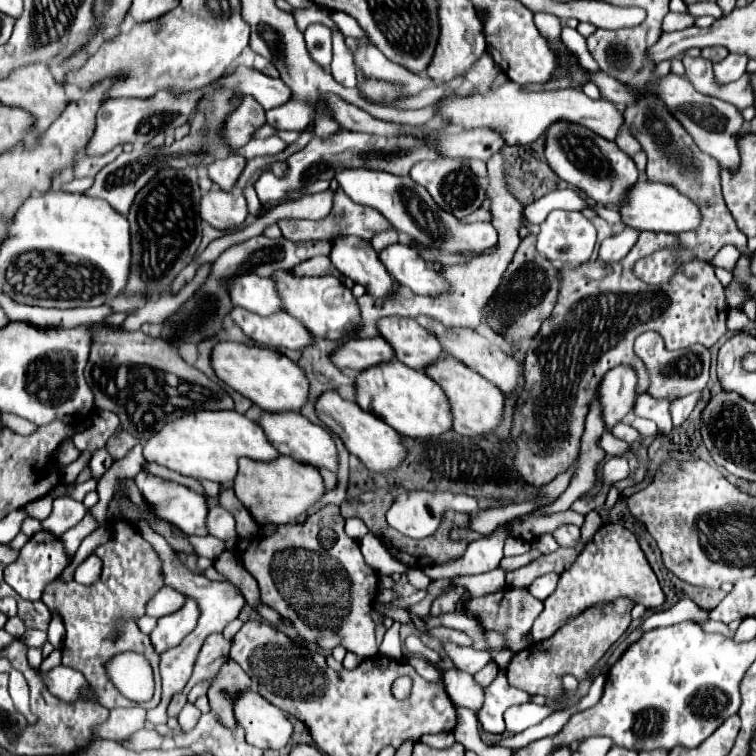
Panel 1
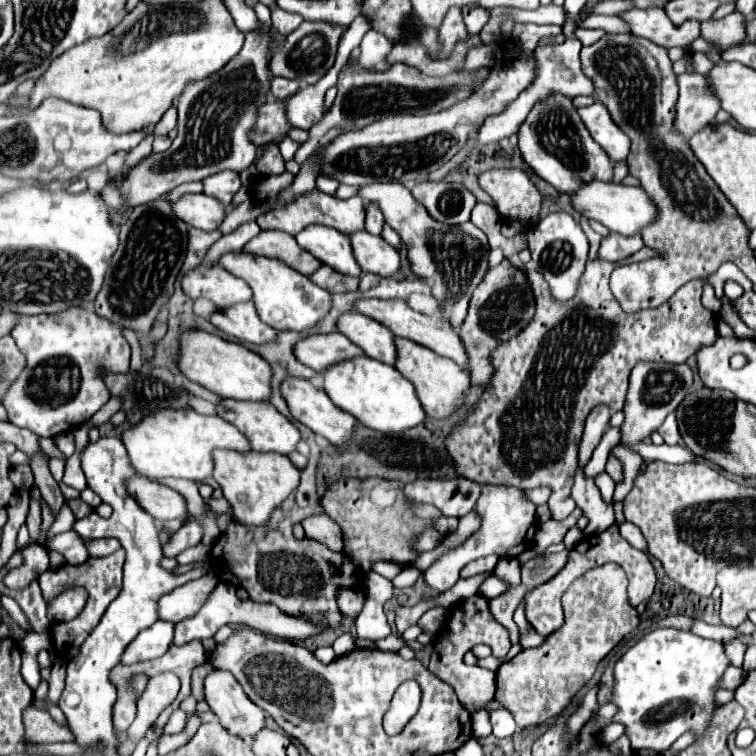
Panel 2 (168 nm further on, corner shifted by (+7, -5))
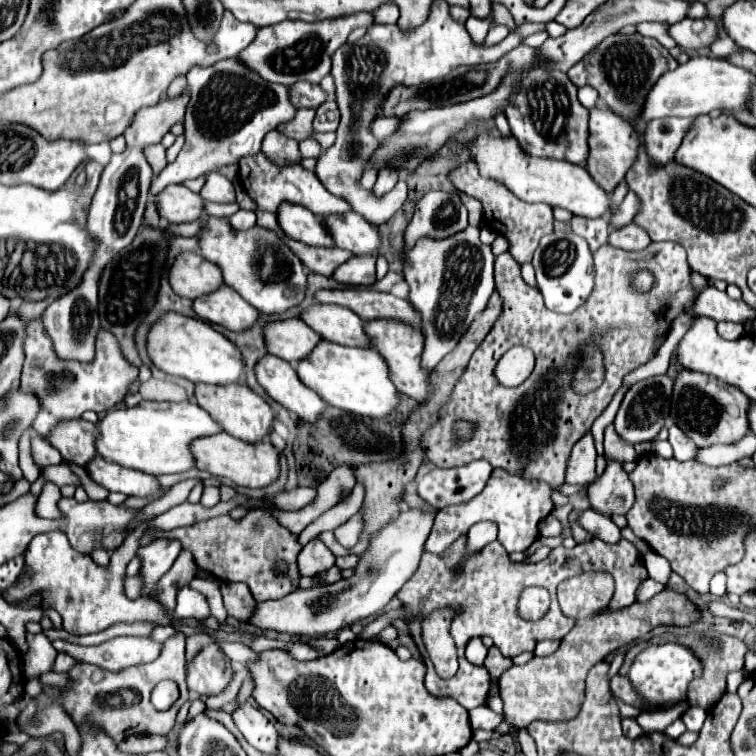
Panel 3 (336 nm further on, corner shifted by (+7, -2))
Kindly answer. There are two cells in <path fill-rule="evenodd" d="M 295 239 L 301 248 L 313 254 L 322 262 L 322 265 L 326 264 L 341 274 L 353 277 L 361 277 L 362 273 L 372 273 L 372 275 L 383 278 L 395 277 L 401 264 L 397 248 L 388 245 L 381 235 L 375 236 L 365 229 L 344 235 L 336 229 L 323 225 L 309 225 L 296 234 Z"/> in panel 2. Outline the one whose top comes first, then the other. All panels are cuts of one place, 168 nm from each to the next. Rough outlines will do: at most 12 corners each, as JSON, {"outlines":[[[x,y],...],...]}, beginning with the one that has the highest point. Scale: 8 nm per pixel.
{"outlines":[[[309,225],[296,242],[326,266],[361,277],[348,235]],[[367,230],[348,235],[362,273],[395,277],[397,248]]]}

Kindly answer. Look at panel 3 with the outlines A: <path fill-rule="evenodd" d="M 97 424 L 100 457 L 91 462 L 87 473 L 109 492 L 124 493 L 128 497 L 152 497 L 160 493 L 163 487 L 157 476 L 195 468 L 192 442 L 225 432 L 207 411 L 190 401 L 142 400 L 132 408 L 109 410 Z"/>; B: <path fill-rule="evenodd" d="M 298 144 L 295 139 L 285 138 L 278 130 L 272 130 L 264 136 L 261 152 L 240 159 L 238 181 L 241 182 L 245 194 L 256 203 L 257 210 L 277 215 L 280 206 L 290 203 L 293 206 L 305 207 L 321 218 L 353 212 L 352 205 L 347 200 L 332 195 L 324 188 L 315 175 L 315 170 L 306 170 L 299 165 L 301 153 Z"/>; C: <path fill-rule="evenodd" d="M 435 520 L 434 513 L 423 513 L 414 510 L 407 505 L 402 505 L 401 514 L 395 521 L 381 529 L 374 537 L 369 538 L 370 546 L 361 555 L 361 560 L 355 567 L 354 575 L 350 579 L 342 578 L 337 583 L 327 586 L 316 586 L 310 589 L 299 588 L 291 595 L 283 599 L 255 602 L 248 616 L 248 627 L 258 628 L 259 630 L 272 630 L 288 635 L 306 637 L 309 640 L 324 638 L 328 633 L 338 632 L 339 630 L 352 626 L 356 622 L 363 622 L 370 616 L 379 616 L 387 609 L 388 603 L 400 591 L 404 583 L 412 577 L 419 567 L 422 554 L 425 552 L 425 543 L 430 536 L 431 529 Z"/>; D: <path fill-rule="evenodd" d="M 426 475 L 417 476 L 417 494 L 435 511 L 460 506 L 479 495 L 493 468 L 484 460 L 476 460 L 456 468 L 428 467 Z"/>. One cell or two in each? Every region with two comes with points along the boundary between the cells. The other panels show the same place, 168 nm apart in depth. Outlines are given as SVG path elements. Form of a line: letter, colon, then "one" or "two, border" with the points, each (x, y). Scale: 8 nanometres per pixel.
A: two, border (100, 457), (111, 462), (117, 462), (123, 466), (149, 472), (156, 476)
B: two, border (260, 153), (263, 153), (278, 166), (295, 162), (299, 163)
C: one
D: one

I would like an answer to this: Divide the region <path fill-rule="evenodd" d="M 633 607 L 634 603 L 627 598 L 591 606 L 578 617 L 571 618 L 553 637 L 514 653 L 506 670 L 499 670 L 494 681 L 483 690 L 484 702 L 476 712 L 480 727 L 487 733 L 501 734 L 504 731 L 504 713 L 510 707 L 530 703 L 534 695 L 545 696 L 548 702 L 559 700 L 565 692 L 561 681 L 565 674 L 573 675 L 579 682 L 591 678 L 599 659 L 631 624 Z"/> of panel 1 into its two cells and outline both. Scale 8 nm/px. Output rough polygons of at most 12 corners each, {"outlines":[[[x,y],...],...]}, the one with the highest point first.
{"outlines":[[[627,598],[591,606],[514,653],[509,685],[548,702],[591,678],[631,624]],[[506,670],[484,692],[476,712],[487,733],[504,731],[504,713],[533,695],[509,685]]]}

